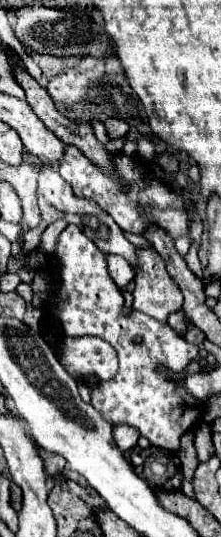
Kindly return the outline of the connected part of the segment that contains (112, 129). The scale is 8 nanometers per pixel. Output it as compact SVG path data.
M114 117L106 119L106 121L104 121L104 127L106 127L106 133L108 133L112 139L124 137L124 135L128 133L128 129L130 129L124 121L118 121L118 119L114 119Z

